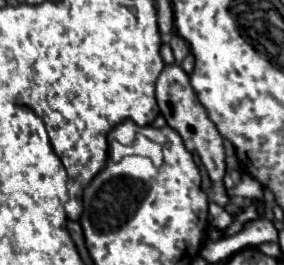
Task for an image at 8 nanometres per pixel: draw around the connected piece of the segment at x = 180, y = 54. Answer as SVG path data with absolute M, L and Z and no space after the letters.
M170 35L168 41L170 41L170 47L172 47L172 51L174 51L174 59L176 59L176 63L180 63L180 61L190 53L186 41L180 39L178 35Z

